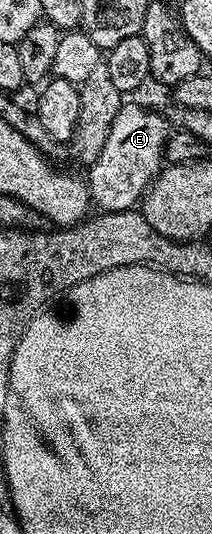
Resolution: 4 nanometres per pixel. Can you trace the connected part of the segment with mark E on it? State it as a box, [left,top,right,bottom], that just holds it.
[86,103,170,213]

